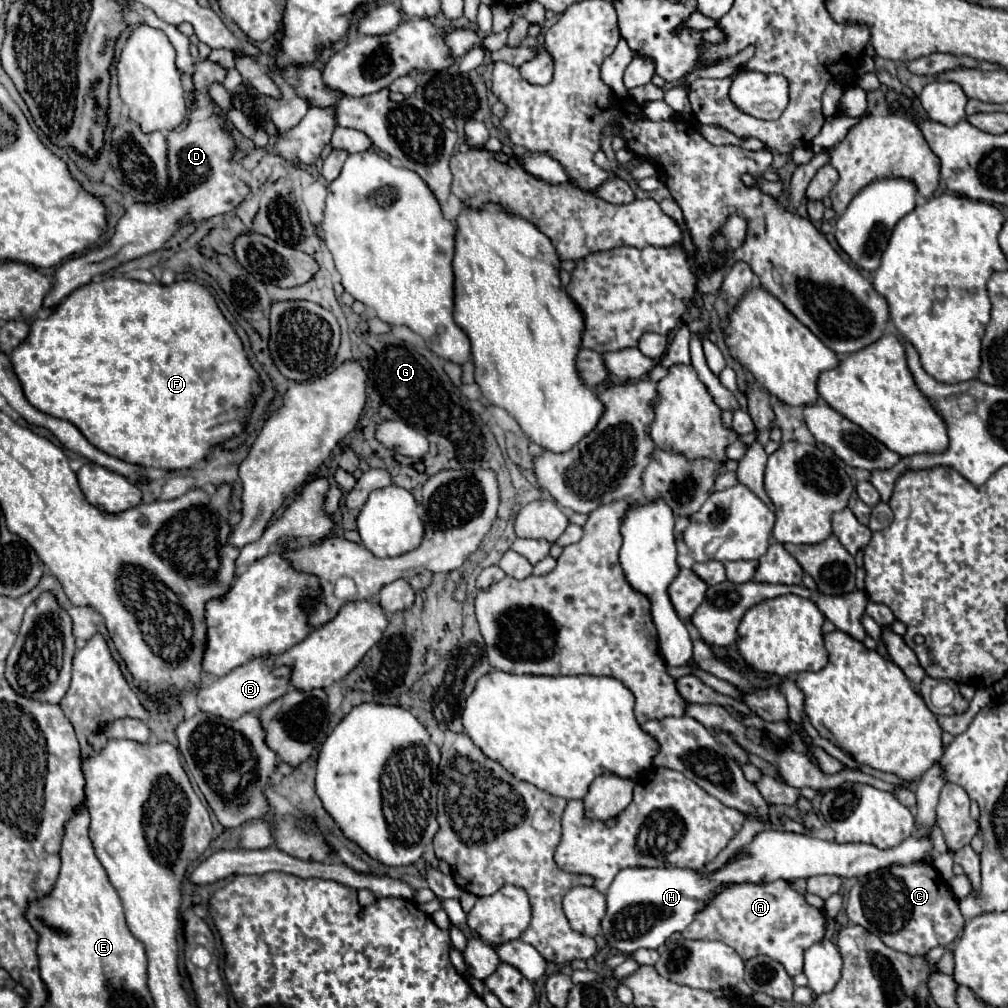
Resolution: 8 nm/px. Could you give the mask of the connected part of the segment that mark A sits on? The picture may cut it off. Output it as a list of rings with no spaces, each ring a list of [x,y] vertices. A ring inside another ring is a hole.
[[[786,880],[770,884],[726,884],[710,902],[696,912],[694,922],[682,932],[692,940],[720,940],[732,946],[742,960],[758,954],[766,954],[778,960],[790,976],[802,972],[804,950],[824,938],[822,910],[810,906],[800,892],[796,892]]]

